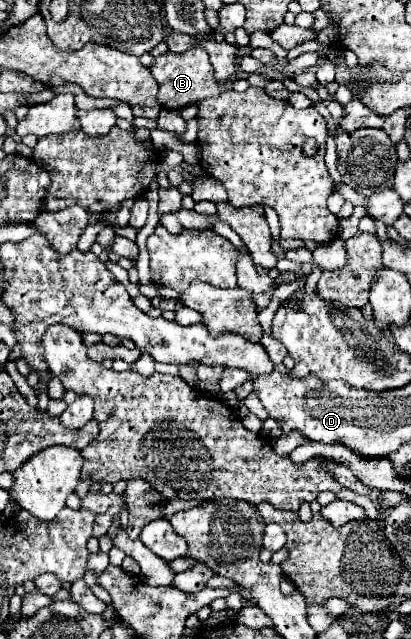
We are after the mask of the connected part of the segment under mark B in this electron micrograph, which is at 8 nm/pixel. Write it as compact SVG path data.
M190 48L182 54L166 52L154 58L154 64L148 70L158 82L158 102L166 110L180 110L184 106L198 104L200 100L220 96L220 86L214 80L212 64L208 60L208 54L202 48Z

